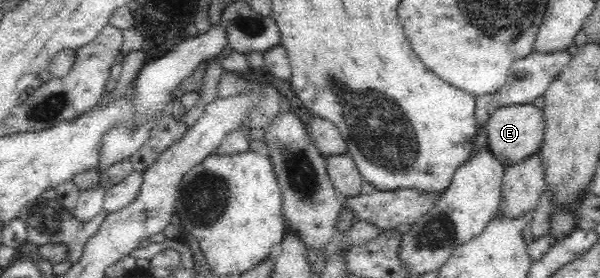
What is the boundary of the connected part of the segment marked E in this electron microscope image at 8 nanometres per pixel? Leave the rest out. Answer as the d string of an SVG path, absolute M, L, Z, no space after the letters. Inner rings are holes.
M513 104L497 108L485 124L487 147L502 164L519 163L540 150L544 142L546 119L544 111L530 104Z

